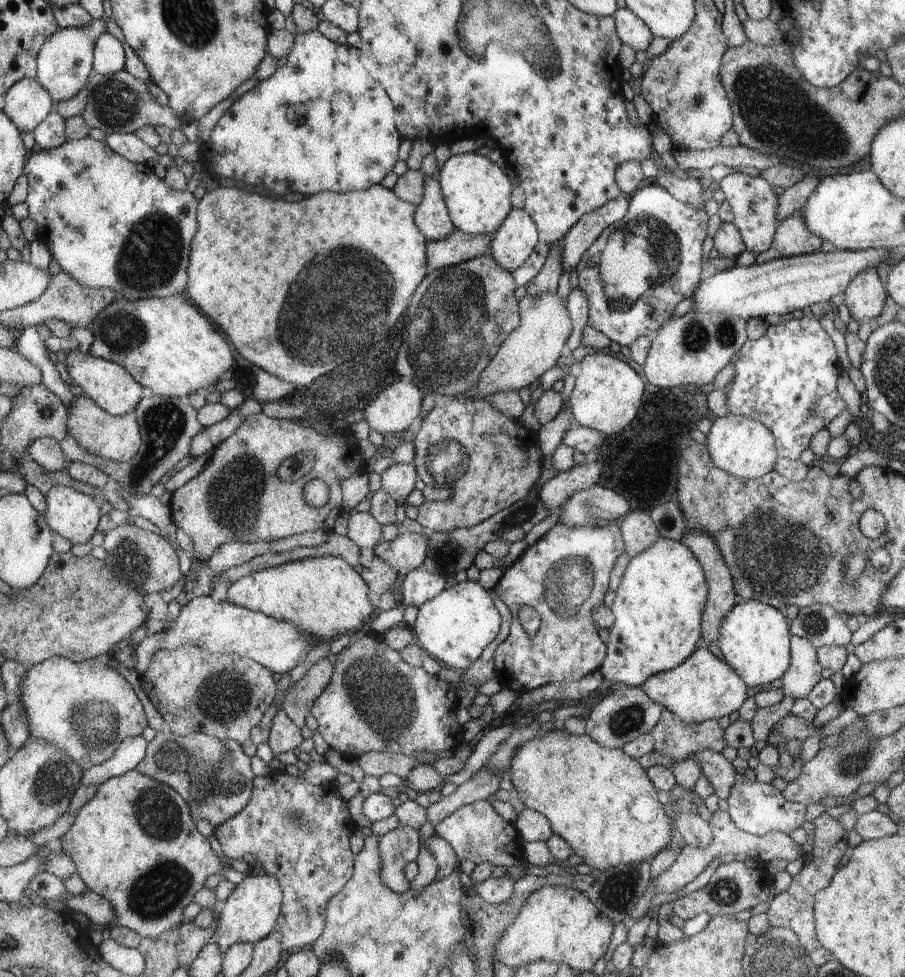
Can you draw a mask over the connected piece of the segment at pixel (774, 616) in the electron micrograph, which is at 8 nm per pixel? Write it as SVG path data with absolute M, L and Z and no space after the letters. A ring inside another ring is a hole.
M756 600L742 601L723 619L717 645L724 660L740 674L748 687L756 687L780 679L788 671L788 664L791 664L790 634L782 611Z

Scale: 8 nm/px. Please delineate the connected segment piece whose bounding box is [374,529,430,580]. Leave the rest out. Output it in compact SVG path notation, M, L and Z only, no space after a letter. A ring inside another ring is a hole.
M405 529L392 542L381 541L374 547L377 558L395 567L399 579L407 576L406 572L423 568L429 548L429 534L416 534Z

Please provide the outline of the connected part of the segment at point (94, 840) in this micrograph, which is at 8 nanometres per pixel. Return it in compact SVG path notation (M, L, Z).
M135 769L98 785L91 800L75 814L71 830L61 837L61 841L62 851L75 862L83 884L114 906L115 919L109 927L128 928L143 938L158 939L179 927L184 908L192 902L194 894L204 886L209 876L216 873L231 876L230 881L235 885L246 876L223 868L209 838L196 830L190 806L175 789Z

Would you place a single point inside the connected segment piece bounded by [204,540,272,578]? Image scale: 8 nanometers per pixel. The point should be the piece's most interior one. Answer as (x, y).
(234, 553)

